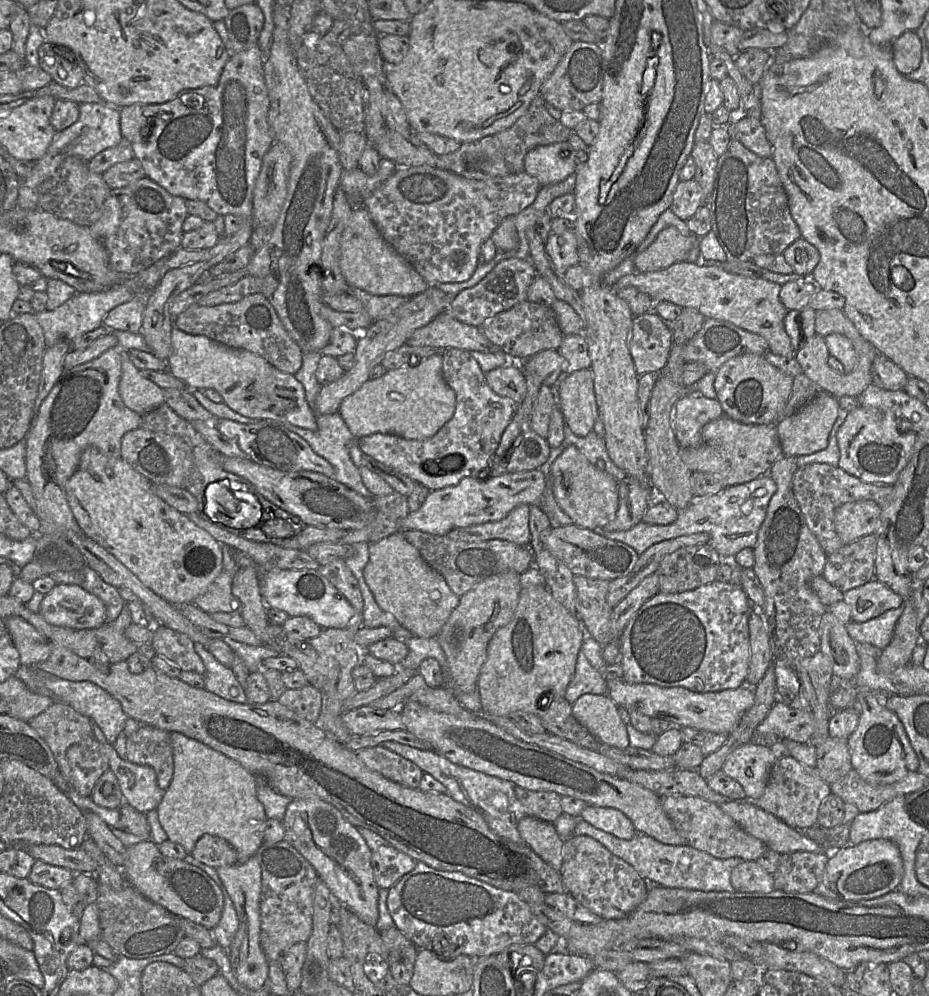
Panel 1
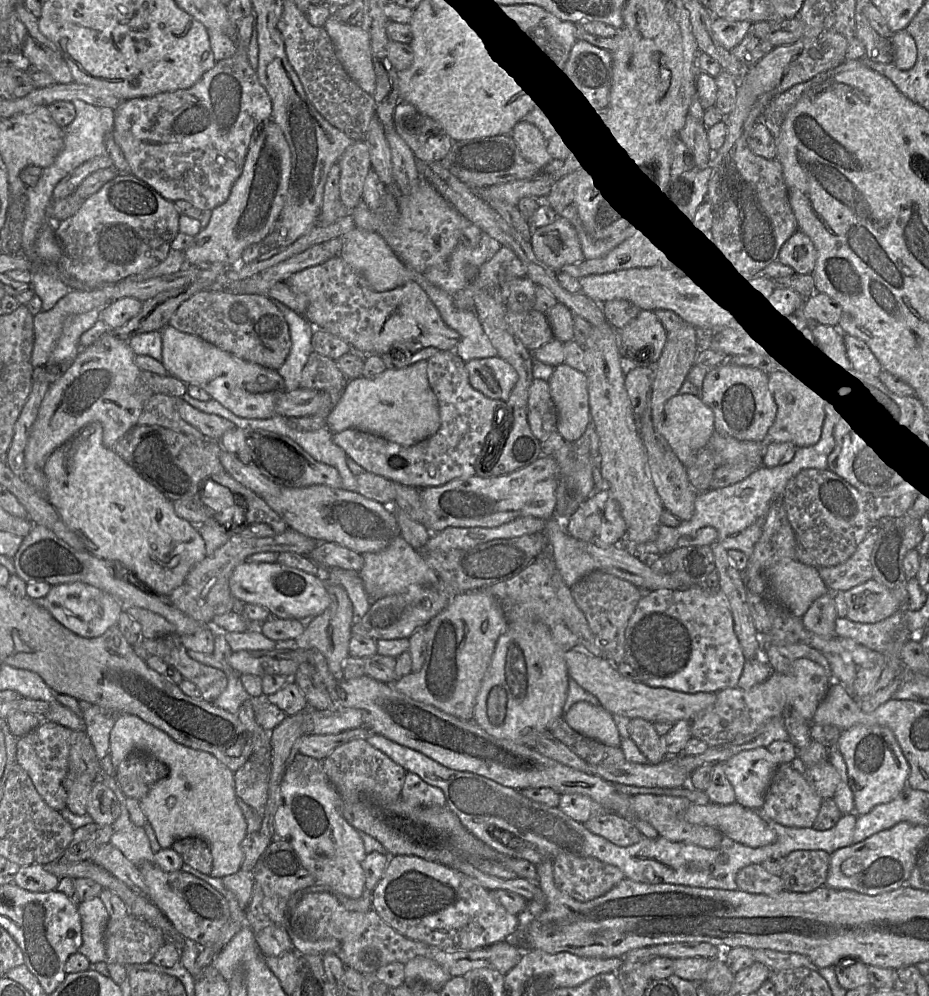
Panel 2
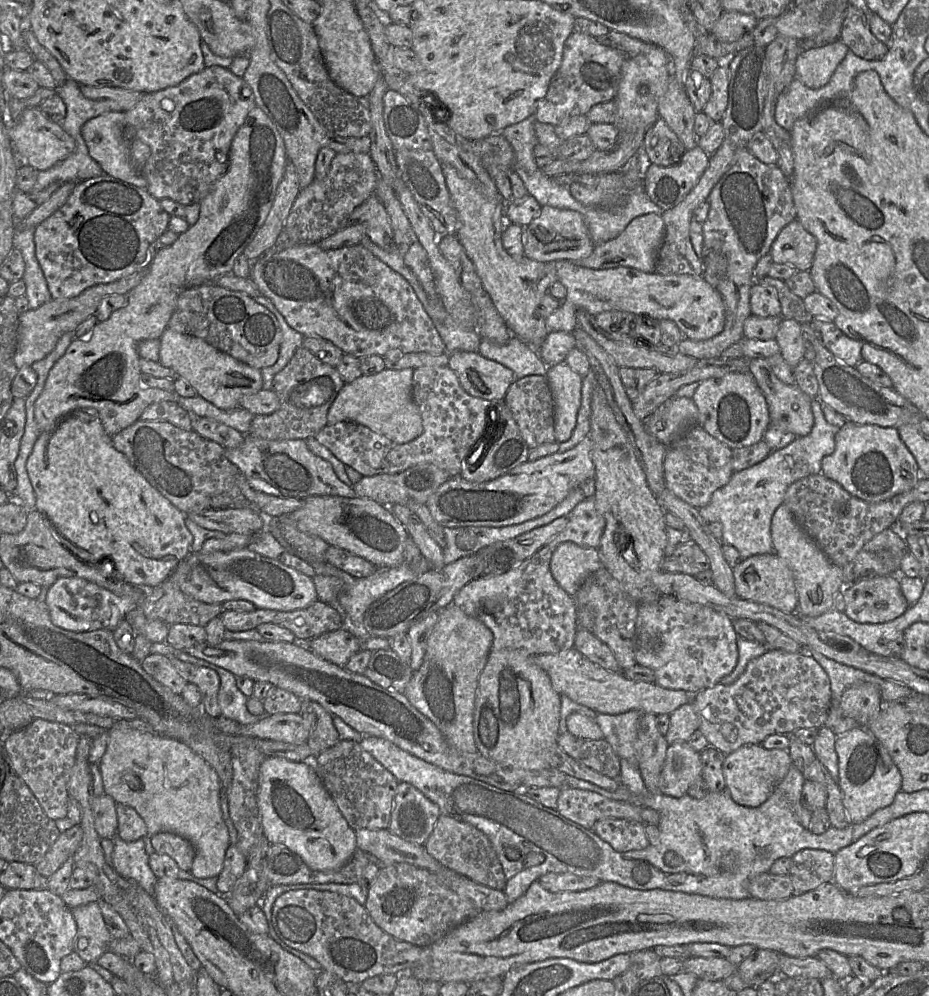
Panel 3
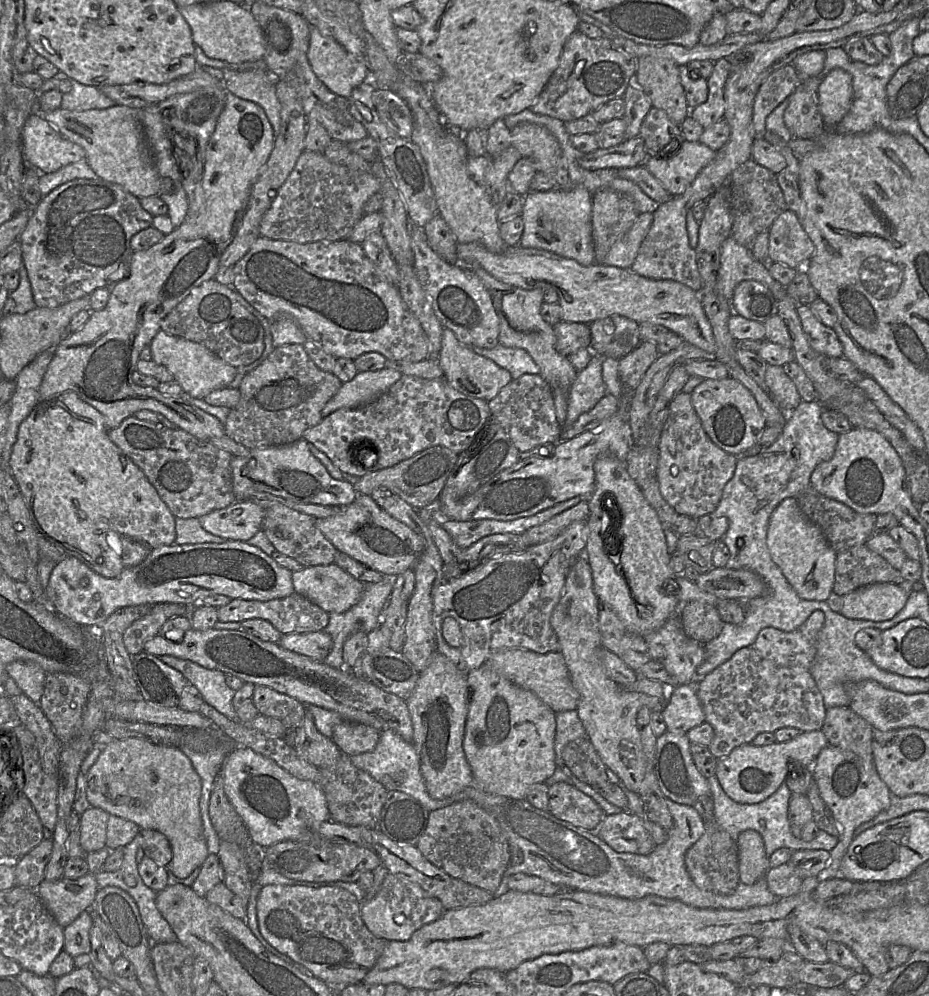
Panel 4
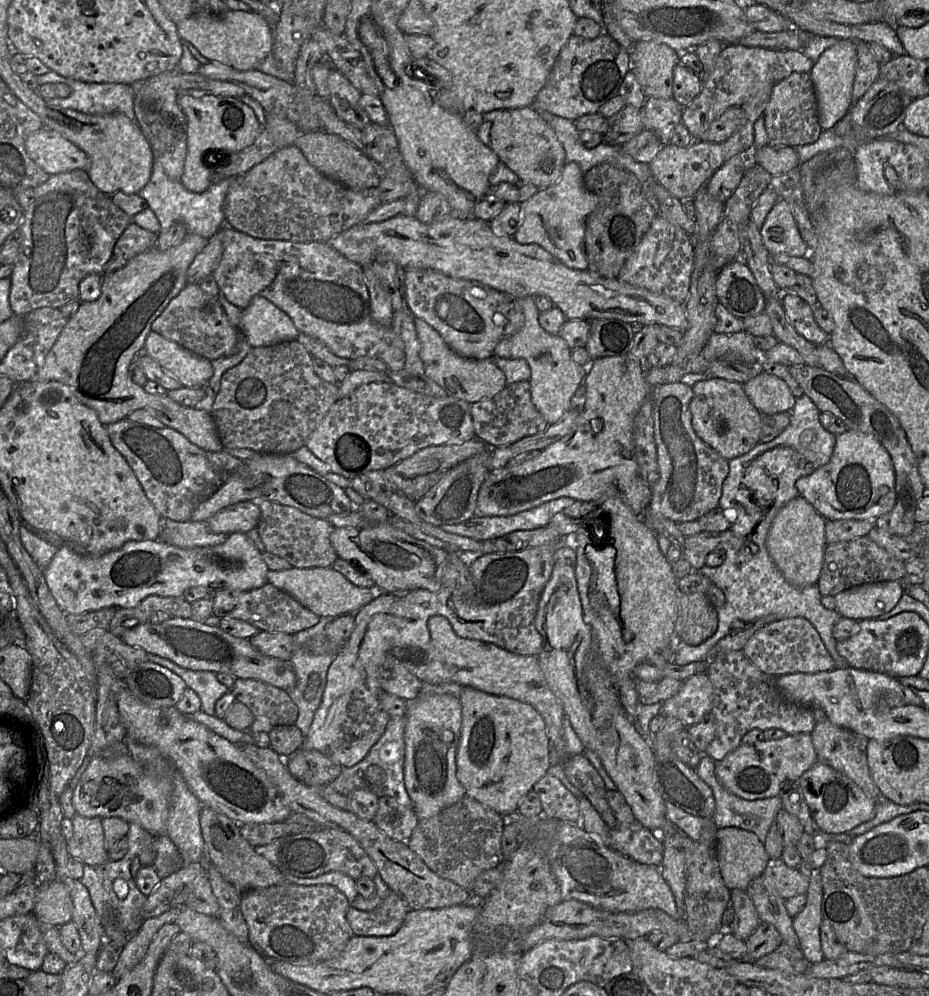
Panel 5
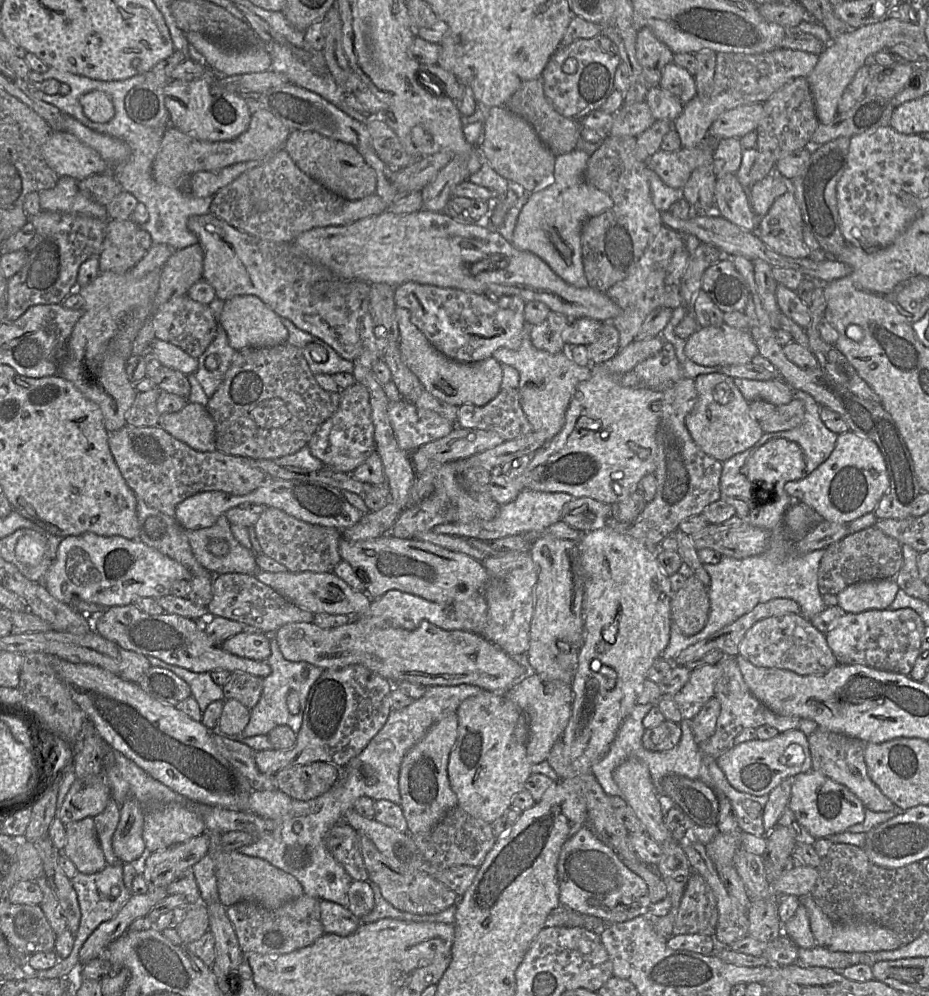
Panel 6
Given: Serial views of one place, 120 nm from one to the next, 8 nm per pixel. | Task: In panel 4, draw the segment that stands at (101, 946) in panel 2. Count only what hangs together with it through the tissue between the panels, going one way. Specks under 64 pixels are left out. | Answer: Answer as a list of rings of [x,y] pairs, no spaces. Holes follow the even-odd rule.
[[[90,910],[82,912],[70,925],[64,928],[63,951],[71,956],[89,954],[91,950],[90,930],[93,918]]]

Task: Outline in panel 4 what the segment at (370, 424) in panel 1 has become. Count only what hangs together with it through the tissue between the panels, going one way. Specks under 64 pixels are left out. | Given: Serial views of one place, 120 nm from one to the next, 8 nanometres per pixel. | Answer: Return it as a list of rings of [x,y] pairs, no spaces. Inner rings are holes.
[[[385,367],[381,370],[358,372],[352,380],[342,383],[327,402],[322,409],[323,418],[338,409],[354,409],[374,401],[401,377],[400,371]]]

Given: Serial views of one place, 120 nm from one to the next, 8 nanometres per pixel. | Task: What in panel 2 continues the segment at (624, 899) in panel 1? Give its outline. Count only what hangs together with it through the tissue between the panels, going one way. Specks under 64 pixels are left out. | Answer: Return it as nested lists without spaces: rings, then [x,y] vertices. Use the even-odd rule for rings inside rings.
[[[571,853],[559,854],[554,859],[553,875],[557,888],[580,902],[604,895],[625,879],[616,866]]]

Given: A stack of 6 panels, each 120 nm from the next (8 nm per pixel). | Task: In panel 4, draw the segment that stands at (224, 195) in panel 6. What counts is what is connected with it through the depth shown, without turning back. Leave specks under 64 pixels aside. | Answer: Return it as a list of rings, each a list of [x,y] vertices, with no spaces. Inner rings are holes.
[[[305,149],[264,214],[259,234],[302,244],[345,239],[364,215],[365,203],[379,189],[380,183],[372,172],[348,169],[330,162],[321,153]]]

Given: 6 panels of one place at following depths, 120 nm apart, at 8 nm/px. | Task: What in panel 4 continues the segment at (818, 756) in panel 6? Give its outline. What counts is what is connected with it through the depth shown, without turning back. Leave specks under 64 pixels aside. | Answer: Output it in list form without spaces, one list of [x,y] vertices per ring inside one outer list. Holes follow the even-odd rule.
[[[848,706],[826,709],[821,728],[828,745],[872,762],[873,727]]]

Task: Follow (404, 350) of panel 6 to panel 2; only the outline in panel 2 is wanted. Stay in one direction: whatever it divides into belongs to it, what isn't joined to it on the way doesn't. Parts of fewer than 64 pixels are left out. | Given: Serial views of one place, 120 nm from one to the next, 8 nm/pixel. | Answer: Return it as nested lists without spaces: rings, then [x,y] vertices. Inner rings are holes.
[[[500,357],[466,362],[470,384],[485,396],[506,402],[518,381],[514,367]]]

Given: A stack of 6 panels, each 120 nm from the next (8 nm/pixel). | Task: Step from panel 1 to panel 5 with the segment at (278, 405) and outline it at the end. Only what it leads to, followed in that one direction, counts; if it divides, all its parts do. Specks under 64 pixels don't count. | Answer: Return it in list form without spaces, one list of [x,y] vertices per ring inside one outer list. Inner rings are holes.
[[[151,331],[144,345],[147,354],[186,388],[204,388],[213,375],[209,359],[198,356],[179,344]]]

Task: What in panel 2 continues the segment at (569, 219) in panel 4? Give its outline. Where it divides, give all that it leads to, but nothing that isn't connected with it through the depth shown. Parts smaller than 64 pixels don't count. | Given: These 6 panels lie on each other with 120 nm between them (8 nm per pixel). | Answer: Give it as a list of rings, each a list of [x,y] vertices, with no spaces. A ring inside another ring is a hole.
[[[560,215],[553,223],[534,228],[530,242],[537,259],[556,272],[561,271],[566,265],[585,260],[575,227],[567,218]]]

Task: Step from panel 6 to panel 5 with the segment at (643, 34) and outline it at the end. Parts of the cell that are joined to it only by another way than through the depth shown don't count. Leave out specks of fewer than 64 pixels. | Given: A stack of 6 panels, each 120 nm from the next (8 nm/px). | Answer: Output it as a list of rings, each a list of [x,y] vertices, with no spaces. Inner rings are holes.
[[[639,41],[631,49],[632,70],[647,97],[673,98],[673,70],[681,53],[664,43]]]

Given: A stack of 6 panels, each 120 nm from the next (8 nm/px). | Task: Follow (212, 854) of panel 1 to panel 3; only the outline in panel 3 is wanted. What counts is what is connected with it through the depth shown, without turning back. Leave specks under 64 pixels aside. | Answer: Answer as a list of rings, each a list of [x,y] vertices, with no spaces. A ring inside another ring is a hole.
[[[159,832],[152,835],[150,841],[155,853],[170,856],[180,870],[190,871],[196,851],[188,840],[171,832]]]

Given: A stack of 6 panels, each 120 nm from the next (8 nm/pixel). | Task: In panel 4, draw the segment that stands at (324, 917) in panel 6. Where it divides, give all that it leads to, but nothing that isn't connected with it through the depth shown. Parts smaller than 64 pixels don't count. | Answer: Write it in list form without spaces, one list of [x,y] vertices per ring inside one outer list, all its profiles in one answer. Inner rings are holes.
[[[388,872],[376,895],[361,902],[361,918],[369,931],[385,941],[406,941],[422,926],[437,920],[446,910],[418,883],[402,874]]]

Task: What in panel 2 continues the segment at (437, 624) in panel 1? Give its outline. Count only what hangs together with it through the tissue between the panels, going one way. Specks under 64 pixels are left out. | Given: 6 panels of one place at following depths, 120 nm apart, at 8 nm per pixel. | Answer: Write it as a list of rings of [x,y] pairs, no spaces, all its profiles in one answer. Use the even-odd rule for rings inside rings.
[[[402,535],[397,536],[383,550],[362,555],[364,566],[359,572],[359,576],[372,601],[401,593],[411,584],[428,583],[437,585],[440,581],[437,573],[426,563],[421,553],[408,544]]]

